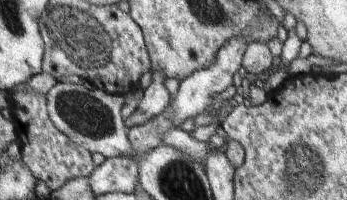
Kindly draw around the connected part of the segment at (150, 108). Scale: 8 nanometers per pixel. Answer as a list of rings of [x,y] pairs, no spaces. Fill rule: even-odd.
[[[163,70],[152,71],[153,82],[144,90],[145,96],[140,100],[140,105],[126,121],[128,127],[139,126],[157,118],[164,113],[173,103],[172,93],[166,87],[167,74]]]

